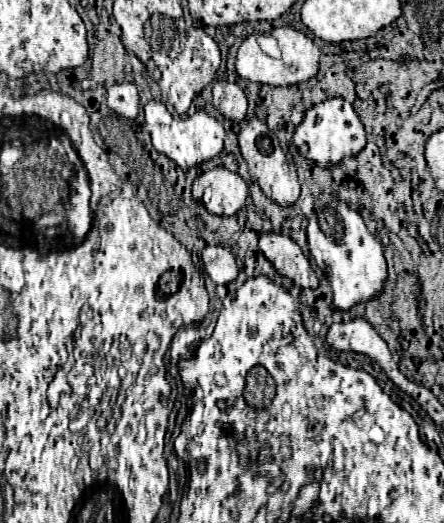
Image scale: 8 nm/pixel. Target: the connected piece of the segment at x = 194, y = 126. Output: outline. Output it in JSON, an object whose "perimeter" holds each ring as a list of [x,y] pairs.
{"perimeter":[[[151,100],[145,106],[145,130],[151,136],[153,148],[157,152],[165,154],[167,158],[171,158],[183,170],[189,170],[193,166],[199,166],[203,162],[209,162],[211,158],[215,158],[223,150],[223,140],[225,140],[223,124],[217,122],[215,118],[211,118],[209,114],[195,112],[193,116],[181,120],[181,118],[175,118],[173,114],[169,114],[169,110],[165,108],[163,102],[155,102],[155,100]]]}

